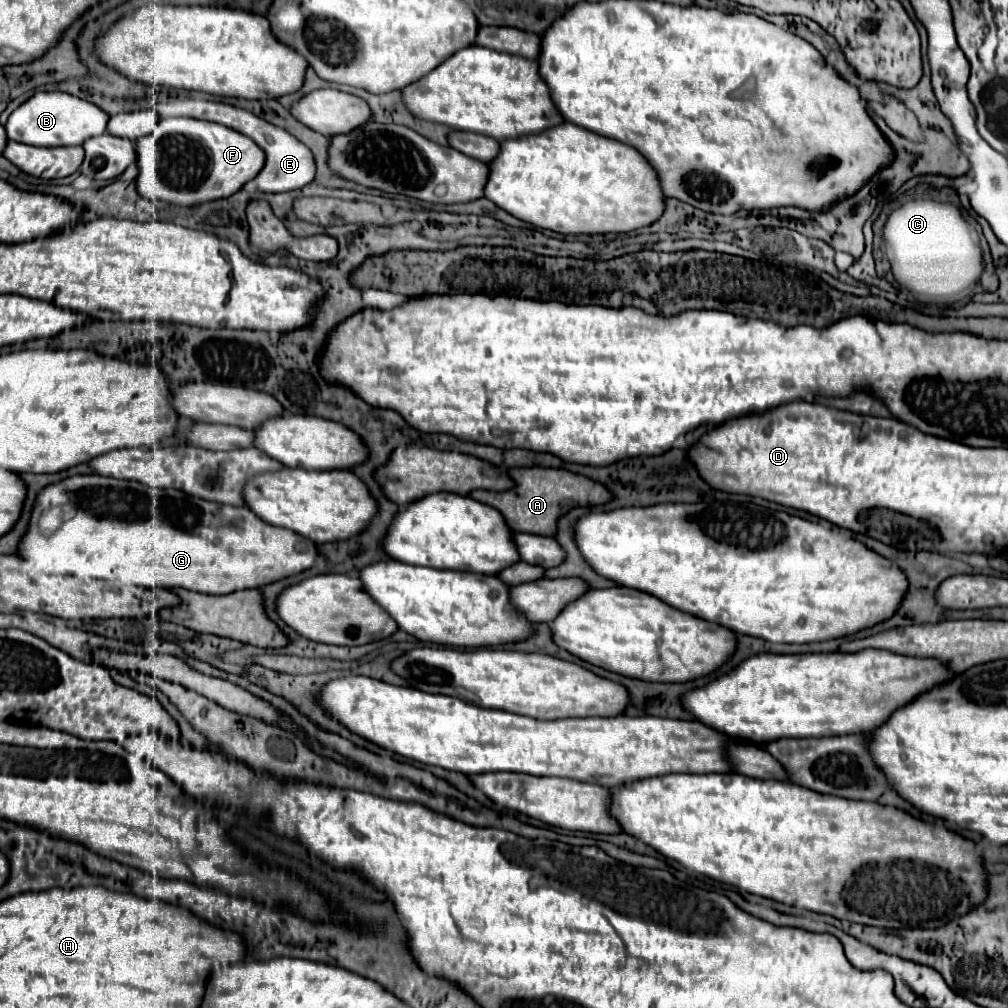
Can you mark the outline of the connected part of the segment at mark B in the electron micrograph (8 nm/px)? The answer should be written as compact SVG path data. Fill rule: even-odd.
M41 91L11 113L5 129L9 139L17 143L33 147L69 147L69 145L83 145L85 139L103 135L107 131L107 121L109 115L89 101L83 101L79 97L61 91L51 93Z

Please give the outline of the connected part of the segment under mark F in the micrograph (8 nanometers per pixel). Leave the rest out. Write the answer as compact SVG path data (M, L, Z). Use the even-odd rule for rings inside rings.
M187 117L161 119L151 135L137 139L135 149L137 149L137 167L139 167L137 191L151 201L165 201L181 207L231 197L247 181L255 179L255 175L263 169L263 159L265 159L263 149L259 149L257 143L251 143L251 139L247 139L245 135L239 135L237 131L231 131L229 127L219 123L187 119Z

